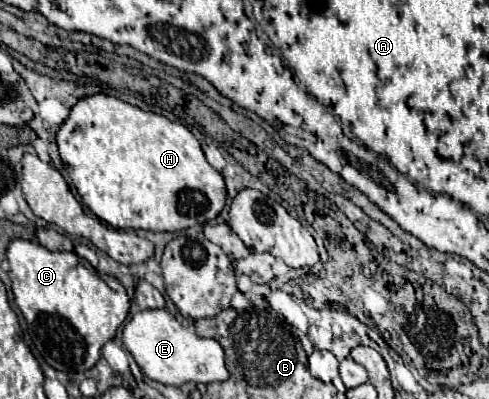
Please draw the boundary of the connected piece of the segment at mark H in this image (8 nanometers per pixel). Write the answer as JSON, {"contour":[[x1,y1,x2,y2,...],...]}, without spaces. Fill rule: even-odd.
{"contour":[[93,94,81,98,69,112,69,118,57,132,61,160,69,166,83,204,103,222,113,228,177,232,195,224,213,220,225,206,223,176,205,160,199,140,179,122,171,122,161,114,145,112,115,96]]}

